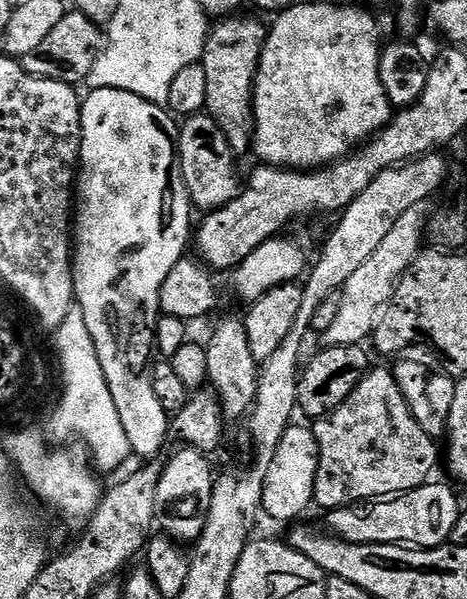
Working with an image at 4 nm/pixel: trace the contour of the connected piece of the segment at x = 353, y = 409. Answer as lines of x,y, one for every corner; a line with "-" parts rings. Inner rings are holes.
372,366
364,375
362,381
357,385
357,389
353,389
353,393
349,393
349,397
345,397
345,401
337,409
333,409
329,414
323,416
322,419
314,420
313,430
316,437
317,449
319,450
319,460
317,461
316,485
314,495
314,506
323,507
324,512
335,511
338,507
348,507
351,503
365,503
368,501
378,501
396,495
403,495
407,491
412,491
418,487
422,487
424,483
432,478
431,475
435,471
435,466
441,463
441,447
436,440
429,437
429,433
425,433
425,429
421,429
421,425
417,425
417,421
413,421
413,413
409,413
409,405
405,401
405,397
401,393
401,389
395,380
394,370
383,367

